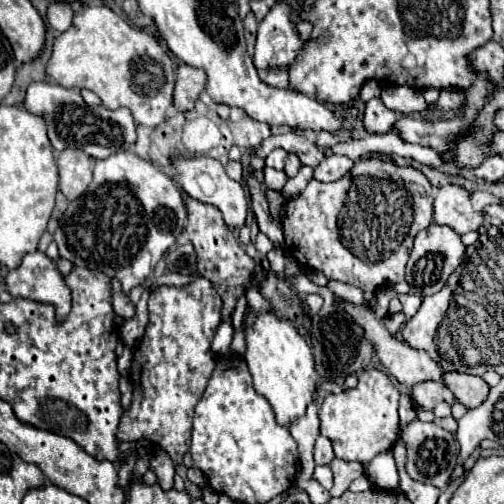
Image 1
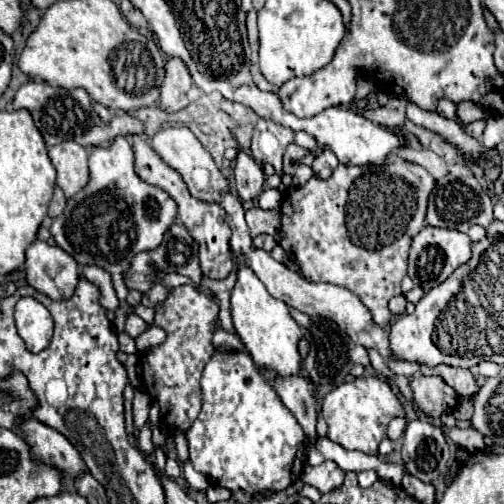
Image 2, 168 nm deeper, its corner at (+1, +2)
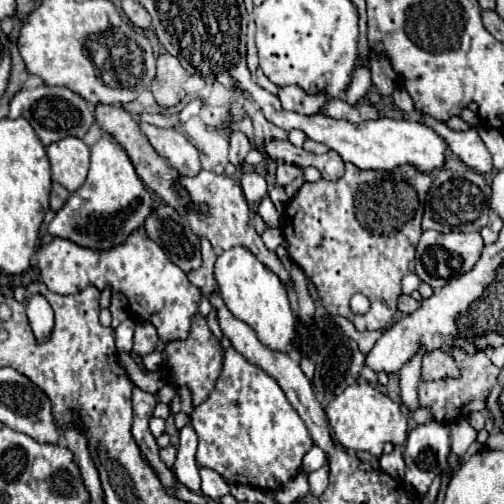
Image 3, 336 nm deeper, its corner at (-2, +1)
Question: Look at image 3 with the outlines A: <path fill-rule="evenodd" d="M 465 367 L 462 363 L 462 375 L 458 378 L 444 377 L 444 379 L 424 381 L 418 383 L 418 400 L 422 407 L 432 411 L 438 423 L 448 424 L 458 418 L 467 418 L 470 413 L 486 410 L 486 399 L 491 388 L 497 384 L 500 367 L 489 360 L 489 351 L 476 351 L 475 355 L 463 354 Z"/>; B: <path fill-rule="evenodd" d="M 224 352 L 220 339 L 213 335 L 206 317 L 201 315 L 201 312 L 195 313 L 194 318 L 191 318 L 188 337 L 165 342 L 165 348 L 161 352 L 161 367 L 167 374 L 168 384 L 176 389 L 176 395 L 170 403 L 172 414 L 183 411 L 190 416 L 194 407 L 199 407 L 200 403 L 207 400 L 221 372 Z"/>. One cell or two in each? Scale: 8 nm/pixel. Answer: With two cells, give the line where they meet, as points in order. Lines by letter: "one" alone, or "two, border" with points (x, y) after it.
A: one
B: two, border (176, 390), (183, 386), (189, 392), (193, 407)

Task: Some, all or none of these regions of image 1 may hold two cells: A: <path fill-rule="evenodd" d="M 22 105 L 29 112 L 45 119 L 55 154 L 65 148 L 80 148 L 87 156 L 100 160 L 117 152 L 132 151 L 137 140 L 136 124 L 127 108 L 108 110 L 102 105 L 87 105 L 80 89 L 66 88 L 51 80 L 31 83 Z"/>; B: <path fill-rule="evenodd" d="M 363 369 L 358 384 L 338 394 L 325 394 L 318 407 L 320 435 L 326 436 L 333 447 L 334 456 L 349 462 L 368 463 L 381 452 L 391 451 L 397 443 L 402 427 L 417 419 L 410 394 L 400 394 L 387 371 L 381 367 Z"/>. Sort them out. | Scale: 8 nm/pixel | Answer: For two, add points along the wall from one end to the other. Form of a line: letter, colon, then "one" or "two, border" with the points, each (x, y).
A: one
B: two, border (400, 394), (397, 412), (398, 422), (401, 427)

